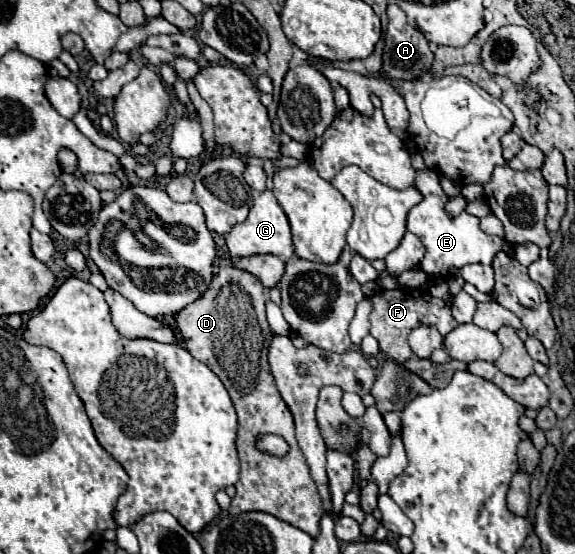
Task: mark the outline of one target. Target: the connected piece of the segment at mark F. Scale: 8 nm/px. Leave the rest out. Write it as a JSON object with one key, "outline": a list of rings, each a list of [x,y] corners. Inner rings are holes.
{"outline":[[[395,289],[395,291],[379,291],[371,297],[373,311],[371,311],[371,335],[377,339],[379,349],[395,359],[397,363],[405,363],[413,357],[413,351],[407,343],[407,335],[413,327],[432,325],[443,337],[451,332],[458,323],[452,317],[451,309],[439,298],[431,297],[423,289]]]}

